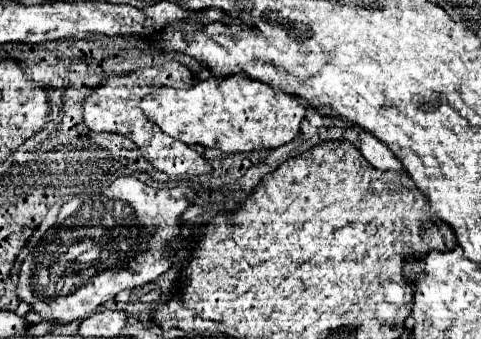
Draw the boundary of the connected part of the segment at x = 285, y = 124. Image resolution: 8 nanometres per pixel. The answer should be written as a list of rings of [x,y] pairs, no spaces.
[[[232,74],[226,78],[208,76],[206,80],[196,80],[186,90],[176,90],[170,86],[154,88],[152,94],[142,98],[140,108],[150,122],[160,126],[160,130],[170,134],[172,138],[176,138],[184,144],[218,148],[222,152],[250,152],[250,150],[278,148],[282,144],[288,144],[290,140],[294,140],[300,134],[300,124],[306,116],[306,108],[298,96],[276,92],[270,84],[252,80],[246,74]]]

